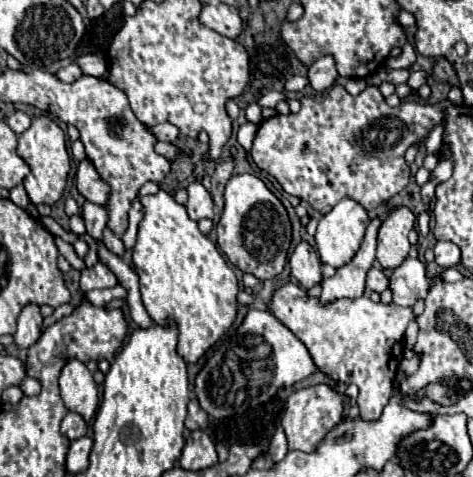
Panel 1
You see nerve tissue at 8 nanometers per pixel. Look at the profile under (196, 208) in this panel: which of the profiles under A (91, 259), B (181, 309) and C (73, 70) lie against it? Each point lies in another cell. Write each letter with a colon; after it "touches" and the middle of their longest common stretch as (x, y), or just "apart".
A: apart
B: touches (189, 215)
C: apart

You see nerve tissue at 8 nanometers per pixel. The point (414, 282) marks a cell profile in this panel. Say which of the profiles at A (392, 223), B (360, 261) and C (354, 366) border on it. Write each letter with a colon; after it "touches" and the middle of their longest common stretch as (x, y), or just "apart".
A: touches (400, 264)
B: apart
C: touches (401, 305)

